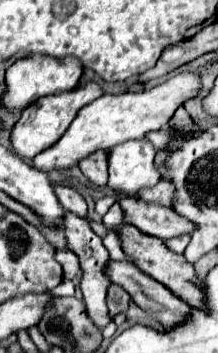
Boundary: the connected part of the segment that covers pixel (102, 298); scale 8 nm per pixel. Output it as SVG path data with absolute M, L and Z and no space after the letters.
M66 214L64 234L66 234L66 240L68 240L68 248L80 256L80 264L82 264L82 272L84 272L80 286L82 286L86 310L88 310L92 322L94 322L96 326L104 328L104 326L110 322L110 318L108 318L108 308L106 308L106 290L108 290L108 286L110 286L110 280L104 276L106 262L110 260L108 250L104 248L102 238L100 238L98 234L94 234L94 230L90 228L90 220L80 218L80 216L76 216L76 214Z

